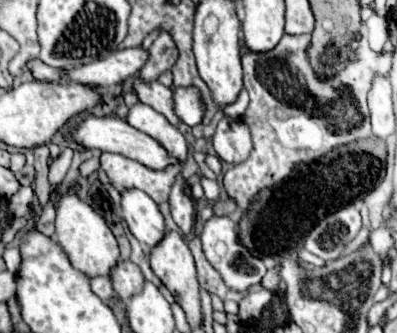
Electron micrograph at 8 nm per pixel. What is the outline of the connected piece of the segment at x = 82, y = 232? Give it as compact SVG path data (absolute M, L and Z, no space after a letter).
M78 188L68 190L66 194L62 194L58 198L58 206L56 206L56 242L62 246L62 250L66 252L70 264L86 274L88 278L96 278L96 276L110 276L110 272L116 268L118 264L118 244L116 238L112 234L112 230L106 226L106 220L94 212L86 202L78 200L76 196Z

